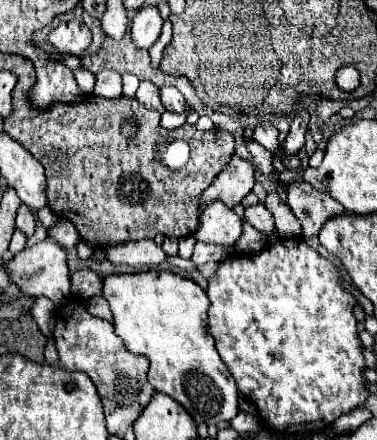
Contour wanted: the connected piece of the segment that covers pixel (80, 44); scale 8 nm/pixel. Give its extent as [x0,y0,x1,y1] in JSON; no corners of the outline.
[48,21,92,55]

